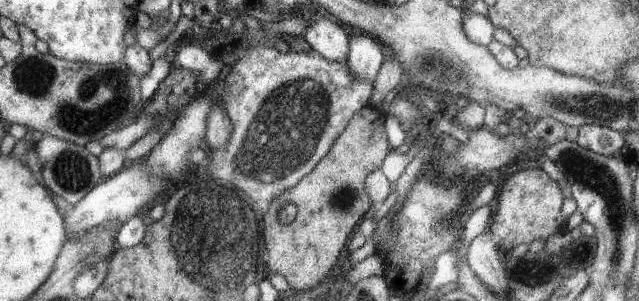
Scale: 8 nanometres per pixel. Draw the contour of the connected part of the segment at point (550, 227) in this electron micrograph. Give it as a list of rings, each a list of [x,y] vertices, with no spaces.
[[[519,169],[504,176],[502,189],[497,194],[495,213],[492,214],[487,230],[498,243],[505,257],[518,244],[527,244],[537,238],[547,238],[559,230],[565,230],[567,217],[561,214],[561,202],[564,196],[558,183],[543,169]]]

